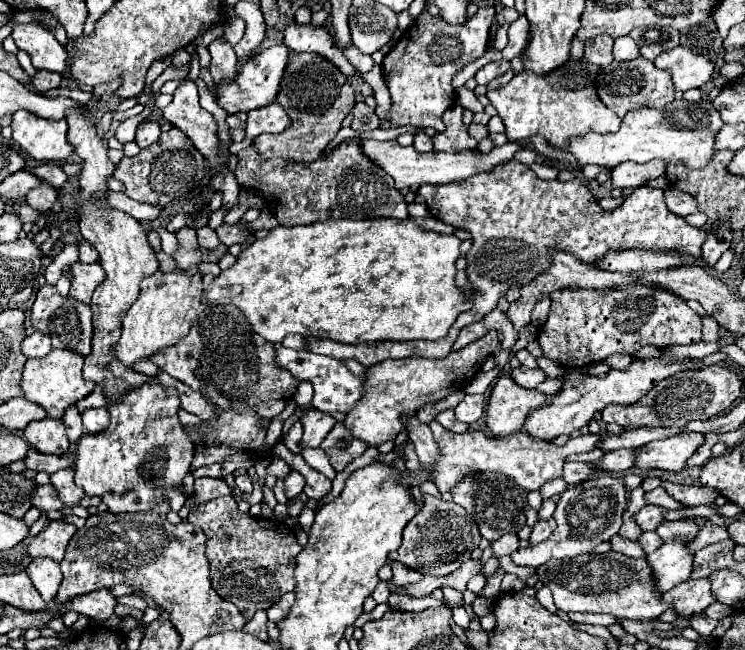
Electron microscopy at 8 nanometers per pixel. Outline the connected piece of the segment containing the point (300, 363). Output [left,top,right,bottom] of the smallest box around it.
[276,346,364,412]

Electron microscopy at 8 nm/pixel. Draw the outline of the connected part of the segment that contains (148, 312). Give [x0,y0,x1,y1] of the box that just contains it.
[114,270,208,366]

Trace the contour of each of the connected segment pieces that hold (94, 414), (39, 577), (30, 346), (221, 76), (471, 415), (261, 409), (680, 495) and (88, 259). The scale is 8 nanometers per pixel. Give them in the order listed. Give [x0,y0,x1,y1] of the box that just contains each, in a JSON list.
[[82,408,110,434],[26,558,62,602],[22,332,52,358],[208,38,236,84],[454,394,484,424],[256,400,286,418],[662,482,716,506],[80,240,98,264]]

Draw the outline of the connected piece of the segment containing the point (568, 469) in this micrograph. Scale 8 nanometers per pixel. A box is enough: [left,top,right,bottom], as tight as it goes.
[562,462,594,486]

